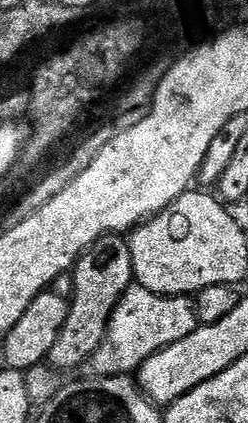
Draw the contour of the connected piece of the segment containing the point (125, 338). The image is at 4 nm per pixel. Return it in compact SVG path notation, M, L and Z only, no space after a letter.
M134 285L125 290L119 305L113 310L109 333L101 348L93 354L91 367L98 376L129 375L136 372L157 351L175 345L199 326L194 300L176 295L156 295L151 289Z

